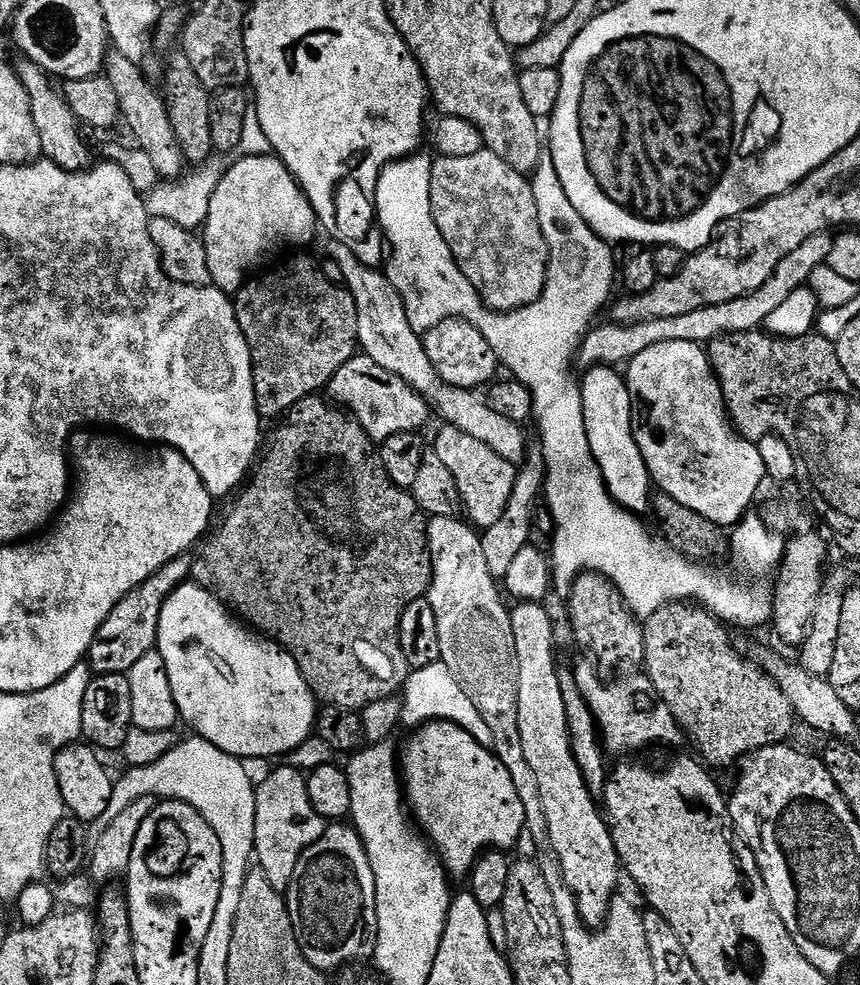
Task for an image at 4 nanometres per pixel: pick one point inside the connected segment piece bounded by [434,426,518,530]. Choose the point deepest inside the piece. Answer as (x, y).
(485, 482)

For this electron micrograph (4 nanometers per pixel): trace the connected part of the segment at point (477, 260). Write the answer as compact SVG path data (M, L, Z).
M487 150L469 154L466 158L440 156L432 165L430 206L438 234L442 234L456 265L466 278L470 278L480 299L493 312L513 312L515 308L525 308L542 294L548 277L548 252L538 226L538 206L534 206L532 185L527 175L506 166L498 154Z

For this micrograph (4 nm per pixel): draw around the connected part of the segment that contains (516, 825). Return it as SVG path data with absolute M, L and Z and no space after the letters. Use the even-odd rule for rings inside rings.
M434 720L417 727L411 734L408 745L402 748L402 791L407 807L419 831L434 845L435 855L449 877L467 877L481 853L509 850L519 842L520 835L525 835L526 810L522 810L522 798L518 798L518 790L506 766L502 766L491 747L484 745L483 748L481 741L462 727L449 721Z

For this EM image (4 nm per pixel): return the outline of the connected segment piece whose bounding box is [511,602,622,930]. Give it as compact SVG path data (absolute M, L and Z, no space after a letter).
M520 602L511 609L514 630L514 650L518 662L518 738L522 738L522 751L526 754L526 766L534 770L534 782L538 782L538 794L542 798L542 810L546 814L546 844L552 847L560 877L571 890L578 914L589 928L595 930L608 919L608 908L617 895L616 883L622 880L620 856L612 841L612 829L598 807L597 799L589 791L581 771L574 762L568 738L566 702L560 689L560 668L556 664L556 636L552 633L552 620L545 605L540 602Z

